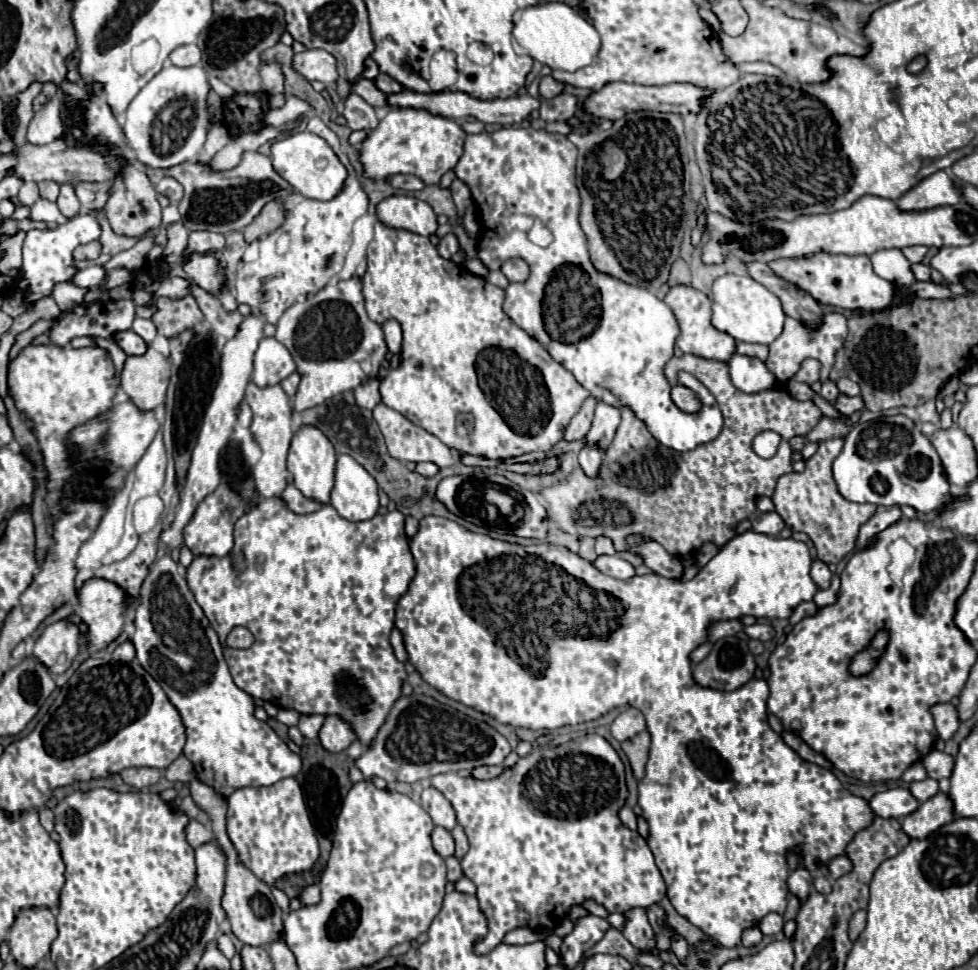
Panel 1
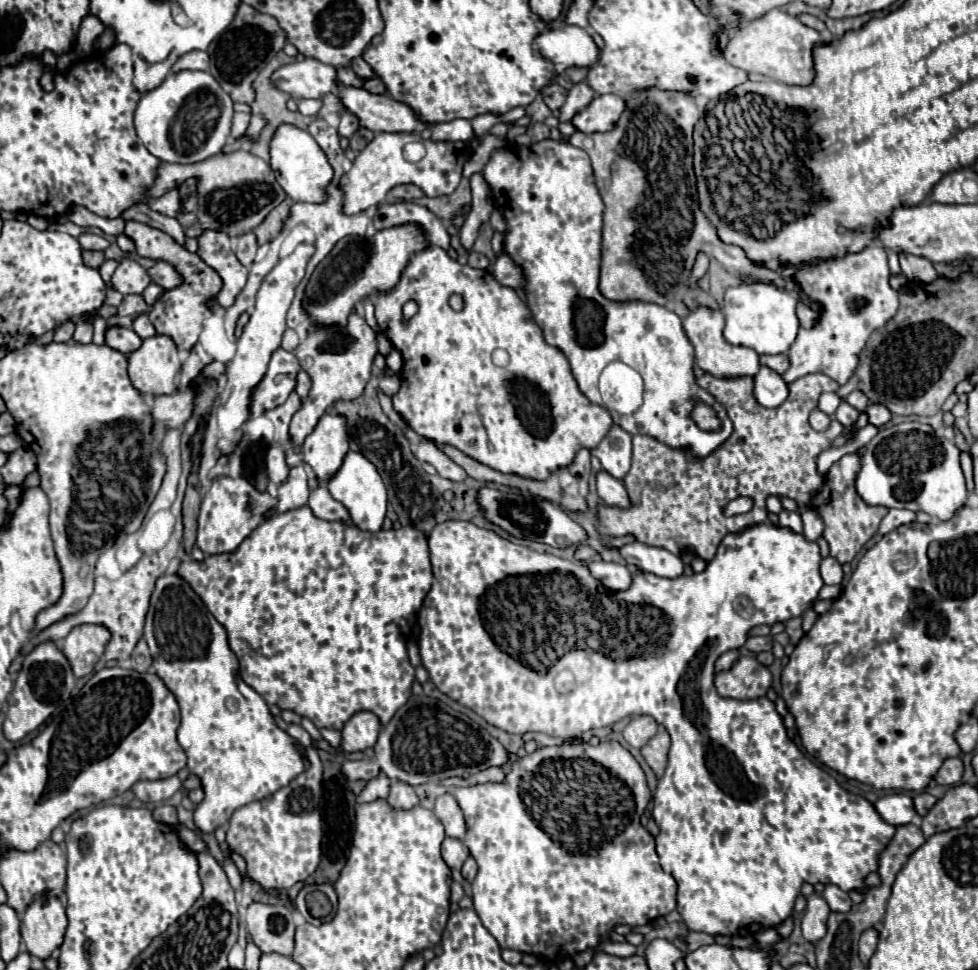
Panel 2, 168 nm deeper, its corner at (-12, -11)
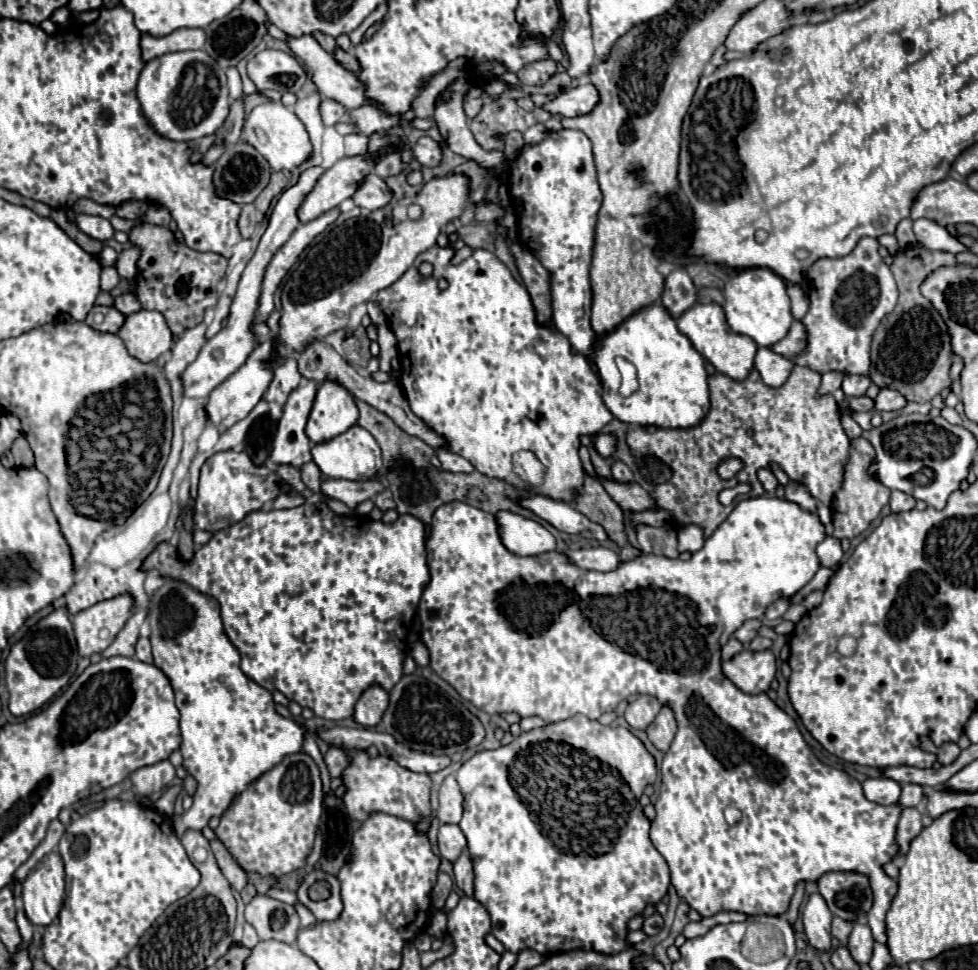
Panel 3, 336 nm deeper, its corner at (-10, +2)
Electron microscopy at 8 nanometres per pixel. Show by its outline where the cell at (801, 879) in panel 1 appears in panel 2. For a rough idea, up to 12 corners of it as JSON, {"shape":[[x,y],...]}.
{"shape":[[821,896],[807,898],[803,936],[815,944],[827,934],[831,910]]}

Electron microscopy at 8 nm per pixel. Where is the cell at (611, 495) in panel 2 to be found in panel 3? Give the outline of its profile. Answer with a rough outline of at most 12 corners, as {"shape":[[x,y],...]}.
{"shape":[[587,473],[625,513],[655,507],[651,495],[635,481],[621,483]]}

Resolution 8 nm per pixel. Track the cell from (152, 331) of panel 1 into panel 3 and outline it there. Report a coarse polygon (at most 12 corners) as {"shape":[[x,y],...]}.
{"shape":[[131,293],[115,297],[115,309],[123,315],[141,311],[141,303]]}

